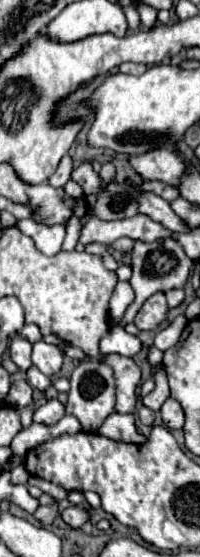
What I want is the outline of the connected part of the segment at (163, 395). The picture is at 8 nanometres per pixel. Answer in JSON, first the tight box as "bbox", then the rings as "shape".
{"bbox":[143,368,169,412],"shape":[[[163,368],[153,378],[155,378],[155,390],[143,398],[143,404],[157,412],[163,406],[163,402],[169,398],[169,386],[167,386],[167,376]]]}

